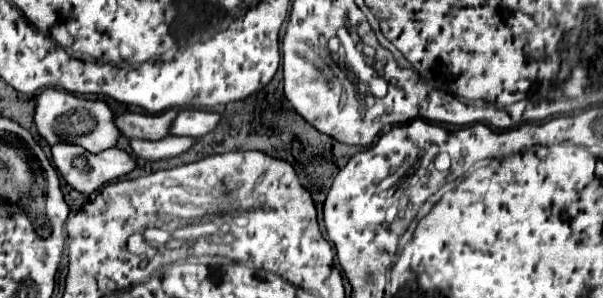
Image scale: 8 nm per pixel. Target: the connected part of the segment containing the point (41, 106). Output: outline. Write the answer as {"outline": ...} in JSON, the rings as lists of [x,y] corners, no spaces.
{"outline":[[[46,88],[36,96],[36,108],[34,108],[34,124],[38,128],[38,134],[50,144],[68,142],[78,144],[86,148],[88,152],[100,152],[116,144],[120,132],[114,128],[114,114],[102,100],[86,100],[80,96],[74,96],[66,90]]]}

